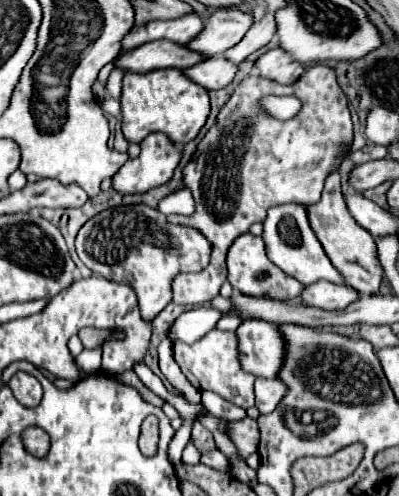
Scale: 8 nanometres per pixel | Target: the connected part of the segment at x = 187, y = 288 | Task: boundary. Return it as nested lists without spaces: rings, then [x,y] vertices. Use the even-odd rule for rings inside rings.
[[[309,66],[301,80],[289,86],[275,84],[257,72],[247,76],[221,108],[215,126],[205,134],[195,156],[183,170],[185,186],[195,196],[195,216],[167,216],[171,224],[195,228],[211,242],[211,260],[203,272],[177,274],[173,278],[173,302],[197,306],[213,300],[227,280],[225,256],[233,240],[249,232],[251,224],[263,222],[271,206],[285,202],[319,202],[327,172],[339,168],[341,152],[349,148],[351,142],[353,124],[347,96],[329,66]],[[267,94],[291,94],[303,100],[299,116],[279,122],[255,112],[255,100]]]

